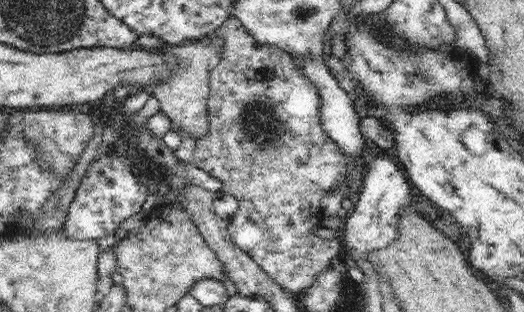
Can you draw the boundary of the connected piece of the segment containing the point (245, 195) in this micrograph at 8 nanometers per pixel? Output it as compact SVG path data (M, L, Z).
M228 20L219 29L218 33L222 33L222 39L225 42L225 53L214 62L211 68L207 114L209 128L205 135L196 139L192 161L199 169L203 169L209 175L219 179L222 182L222 191L227 191L227 193L230 193L237 199L238 210L230 218L230 226L228 227L236 247L247 252L265 270L267 276L272 278L285 291L291 294L307 292L325 273L331 273L331 270L335 271L331 259L339 255L343 250L336 238L334 240L323 239L315 231L322 225L323 220L320 204L321 197L337 187L345 186L348 163L344 149L325 134L320 123L322 97L319 88L304 70L304 67L307 67L307 63L313 63L313 56L309 56L309 54L307 56L299 56L299 54L293 54L289 50L281 48L281 45L261 43L250 33L247 33L237 21L233 20Z

